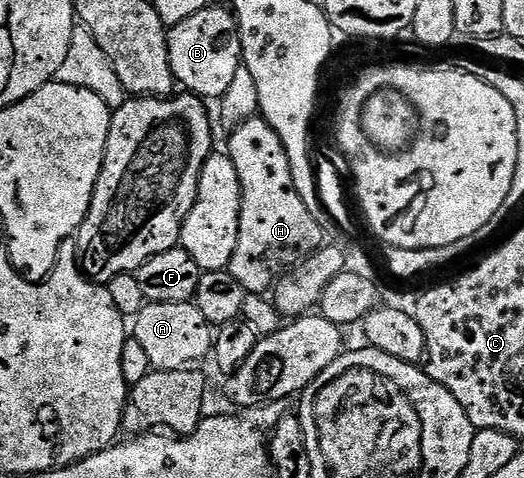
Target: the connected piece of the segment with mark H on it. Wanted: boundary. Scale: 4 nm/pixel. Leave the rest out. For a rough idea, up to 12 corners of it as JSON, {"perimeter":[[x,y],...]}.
{"perimeter":[[254,116],[228,135],[239,240],[228,272],[265,296],[323,245],[283,140]]}

